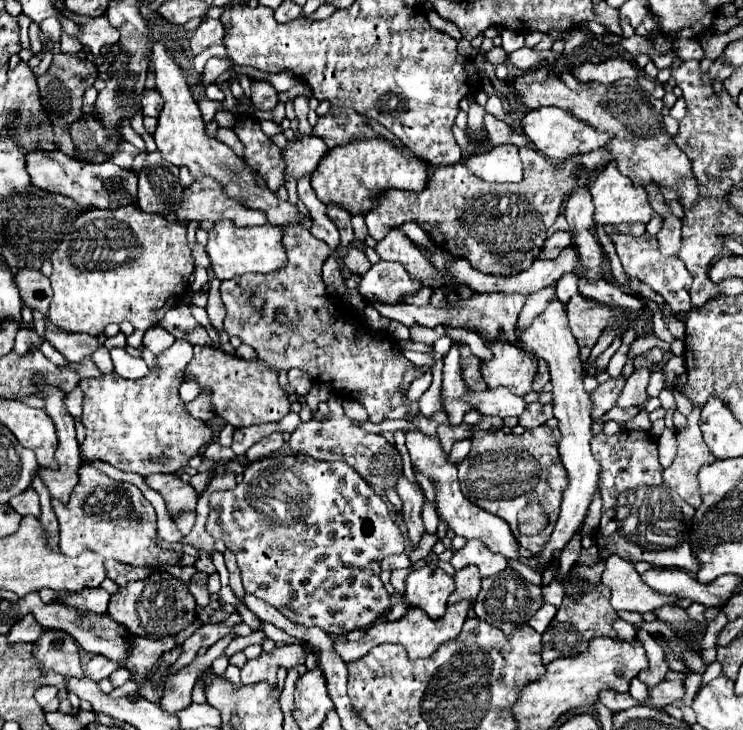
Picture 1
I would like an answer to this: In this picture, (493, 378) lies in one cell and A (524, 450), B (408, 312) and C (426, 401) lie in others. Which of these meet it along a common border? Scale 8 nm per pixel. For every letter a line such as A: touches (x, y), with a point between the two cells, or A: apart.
A: apart
B: touches (502, 341)
C: apart

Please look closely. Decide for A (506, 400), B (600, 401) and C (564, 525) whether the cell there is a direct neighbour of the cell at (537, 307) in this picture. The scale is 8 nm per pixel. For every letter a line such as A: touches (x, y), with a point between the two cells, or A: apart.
A: apart
B: apart
C: touches (535, 316)

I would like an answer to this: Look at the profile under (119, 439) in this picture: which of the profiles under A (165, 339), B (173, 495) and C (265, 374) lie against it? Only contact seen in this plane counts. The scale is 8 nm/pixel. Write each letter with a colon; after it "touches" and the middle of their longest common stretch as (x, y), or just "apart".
A: touches (166, 348)
B: touches (160, 472)
C: touches (188, 363)

